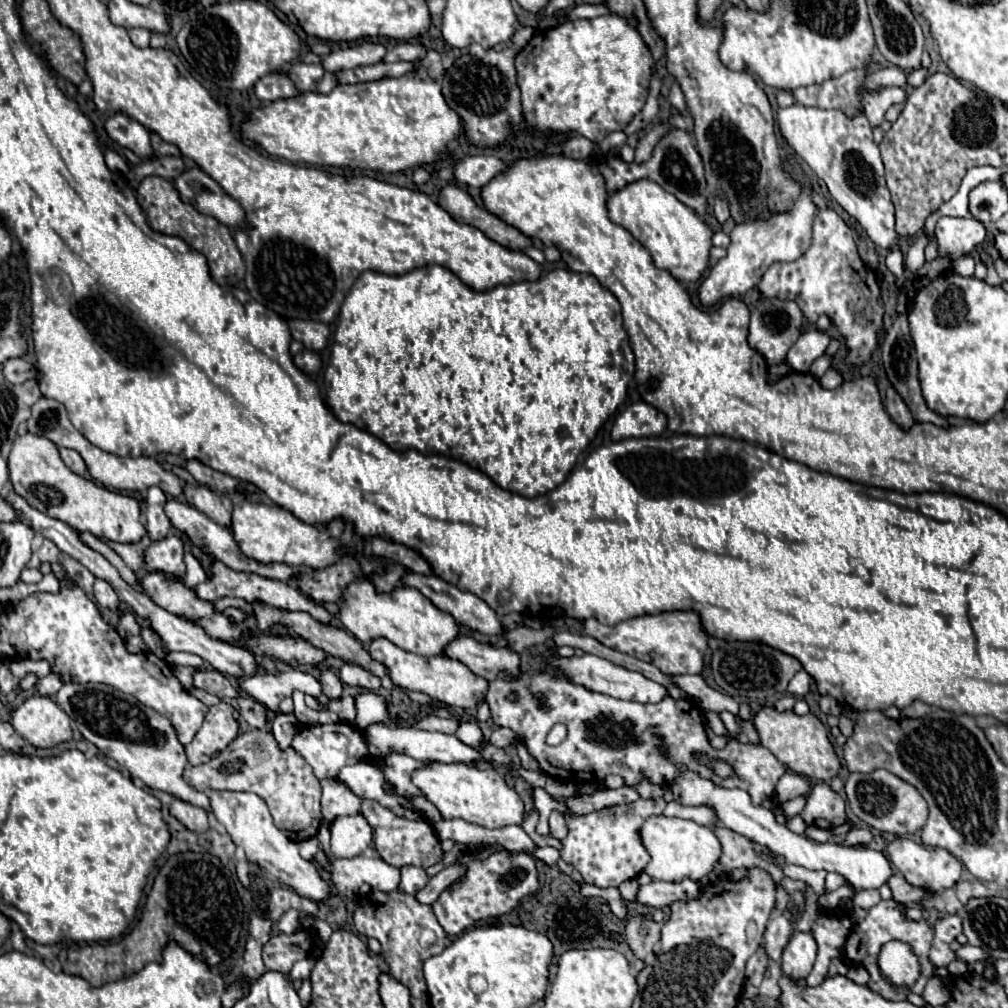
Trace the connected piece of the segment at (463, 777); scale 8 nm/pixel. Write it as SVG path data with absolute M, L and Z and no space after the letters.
M428 763L424 769L414 771L412 781L424 793L424 797L440 809L444 819L464 819L486 829L524 825L526 809L522 799L512 787L508 787L506 779L494 767L478 769L460 763Z

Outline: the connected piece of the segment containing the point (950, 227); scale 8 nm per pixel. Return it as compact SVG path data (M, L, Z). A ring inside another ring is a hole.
M940 217L936 225L936 239L940 255L952 255L952 259L972 253L986 237L986 229L980 221L968 217Z

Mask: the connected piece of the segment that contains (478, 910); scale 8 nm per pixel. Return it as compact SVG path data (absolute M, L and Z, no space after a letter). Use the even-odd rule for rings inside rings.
M504 849L504 851L488 855L486 859L480 859L472 851L466 851L456 859L456 863L466 865L466 875L462 875L462 881L452 883L432 903L434 915L448 935L460 935L466 927L474 925L480 919L514 911L522 897L536 893L540 887L536 859L534 855L524 853L524 851L514 855Z

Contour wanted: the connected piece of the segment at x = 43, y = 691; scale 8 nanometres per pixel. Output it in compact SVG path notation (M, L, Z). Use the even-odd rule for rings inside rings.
M50 673L48 677L42 677L42 679L38 679L34 687L36 687L36 691L38 691L40 695L52 697L52 695L56 695L56 693L58 693L58 689L62 687L62 681L60 681L60 677L58 677L58 675Z

